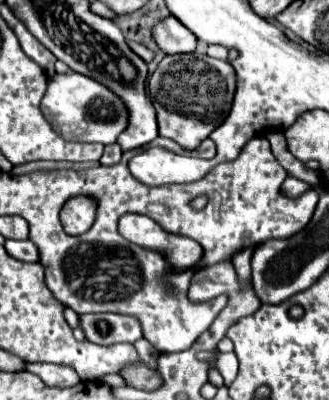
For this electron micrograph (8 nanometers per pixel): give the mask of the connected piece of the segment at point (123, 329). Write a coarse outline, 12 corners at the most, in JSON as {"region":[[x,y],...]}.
{"region":[[81,314],[95,344],[133,344],[139,322],[123,314]]}

